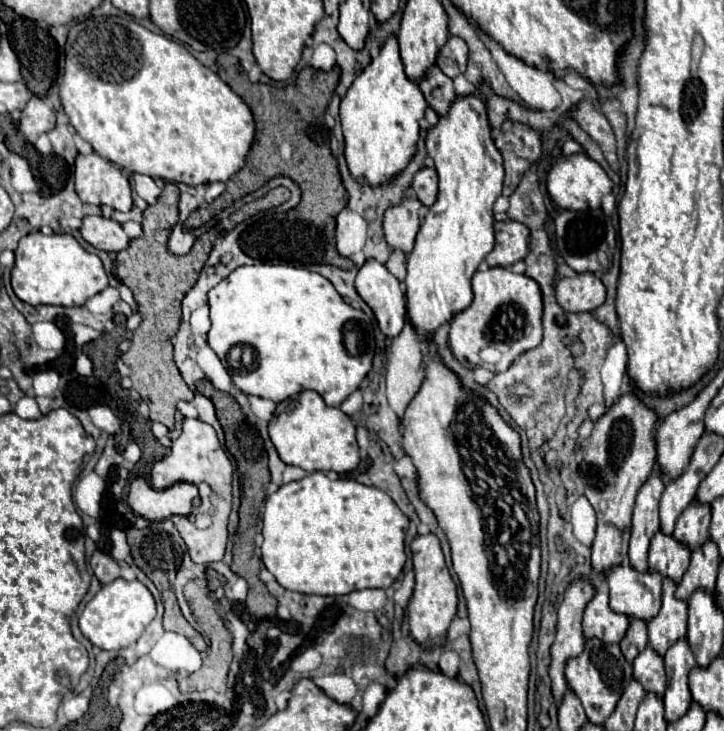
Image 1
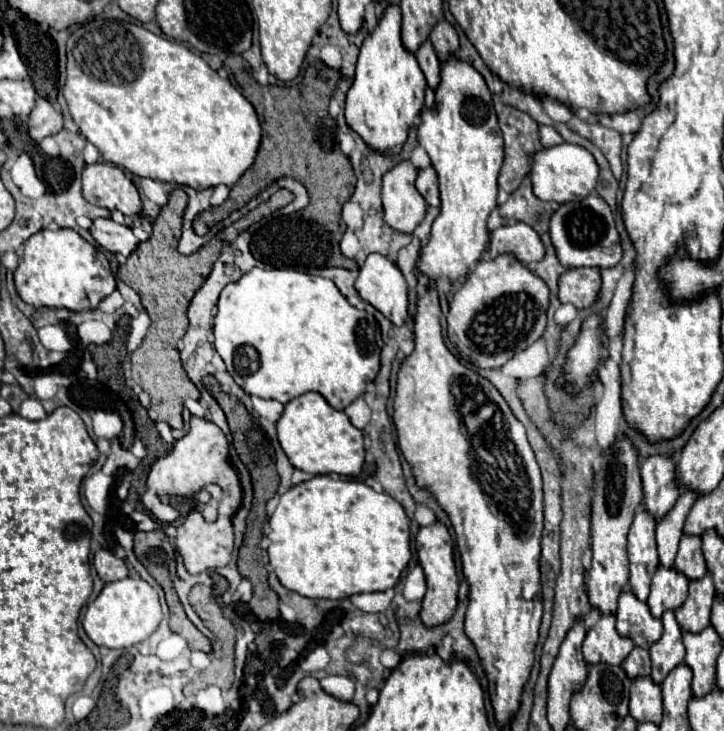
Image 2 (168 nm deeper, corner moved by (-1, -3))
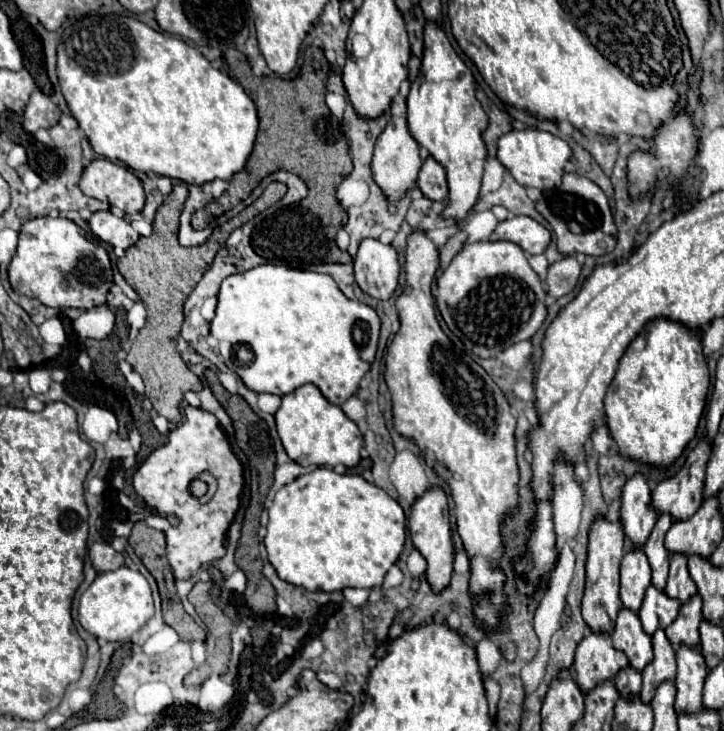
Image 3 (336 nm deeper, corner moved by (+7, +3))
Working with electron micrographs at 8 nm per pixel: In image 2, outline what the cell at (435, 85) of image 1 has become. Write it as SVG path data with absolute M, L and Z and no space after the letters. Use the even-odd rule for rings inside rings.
M425 40L417 48L415 58L417 58L417 62L419 62L419 66L421 66L421 70L423 70L425 78L427 78L427 84L435 90L439 80L441 80L441 76L439 76L439 58L437 58L437 54L435 54L435 50L433 50L429 40Z

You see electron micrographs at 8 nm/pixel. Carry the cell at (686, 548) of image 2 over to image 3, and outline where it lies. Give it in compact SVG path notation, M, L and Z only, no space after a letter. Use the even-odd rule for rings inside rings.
M671 554L671 568L669 568L665 592L671 598L677 598L679 602L685 602L685 598L689 598L689 594L697 592L697 586L691 580L689 570L687 570L687 556L685 554Z

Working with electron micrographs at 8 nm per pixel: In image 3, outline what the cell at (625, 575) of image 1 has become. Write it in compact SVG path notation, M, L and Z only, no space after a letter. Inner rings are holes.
M629 608L619 610L611 638L613 646L617 650L623 650L629 658L629 664L637 666L637 670L643 670L653 660L651 636L643 630L641 620L633 610Z

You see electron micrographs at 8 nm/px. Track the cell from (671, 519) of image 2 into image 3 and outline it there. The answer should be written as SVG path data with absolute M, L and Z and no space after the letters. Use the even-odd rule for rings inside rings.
M659 514L653 532L643 544L643 552L647 554L651 570L653 570L653 586L661 586L661 590L665 588L665 580L669 572L669 552L665 548L665 534L671 522L673 522L671 514Z

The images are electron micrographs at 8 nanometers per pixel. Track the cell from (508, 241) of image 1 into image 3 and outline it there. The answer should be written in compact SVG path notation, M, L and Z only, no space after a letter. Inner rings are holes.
M515 216L499 222L489 240L509 240L525 254L543 254L551 242L551 232L529 216Z

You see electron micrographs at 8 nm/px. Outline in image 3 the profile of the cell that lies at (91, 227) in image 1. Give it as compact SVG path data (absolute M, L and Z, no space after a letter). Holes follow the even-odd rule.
M95 212L89 218L89 228L103 242L123 250L133 246L139 238L139 234L131 228L131 224L125 218L117 218L111 212Z

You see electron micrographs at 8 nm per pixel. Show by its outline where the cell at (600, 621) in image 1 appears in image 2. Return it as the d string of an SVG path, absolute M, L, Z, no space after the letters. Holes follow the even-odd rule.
M601 614L599 622L587 632L583 642L583 656L587 664L613 664L619 666L633 650L633 642L615 630L615 616Z

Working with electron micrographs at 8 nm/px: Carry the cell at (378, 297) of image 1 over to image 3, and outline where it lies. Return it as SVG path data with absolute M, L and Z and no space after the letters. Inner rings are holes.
M365 238L355 256L355 282L365 294L377 300L389 300L399 286L399 260L395 248Z

